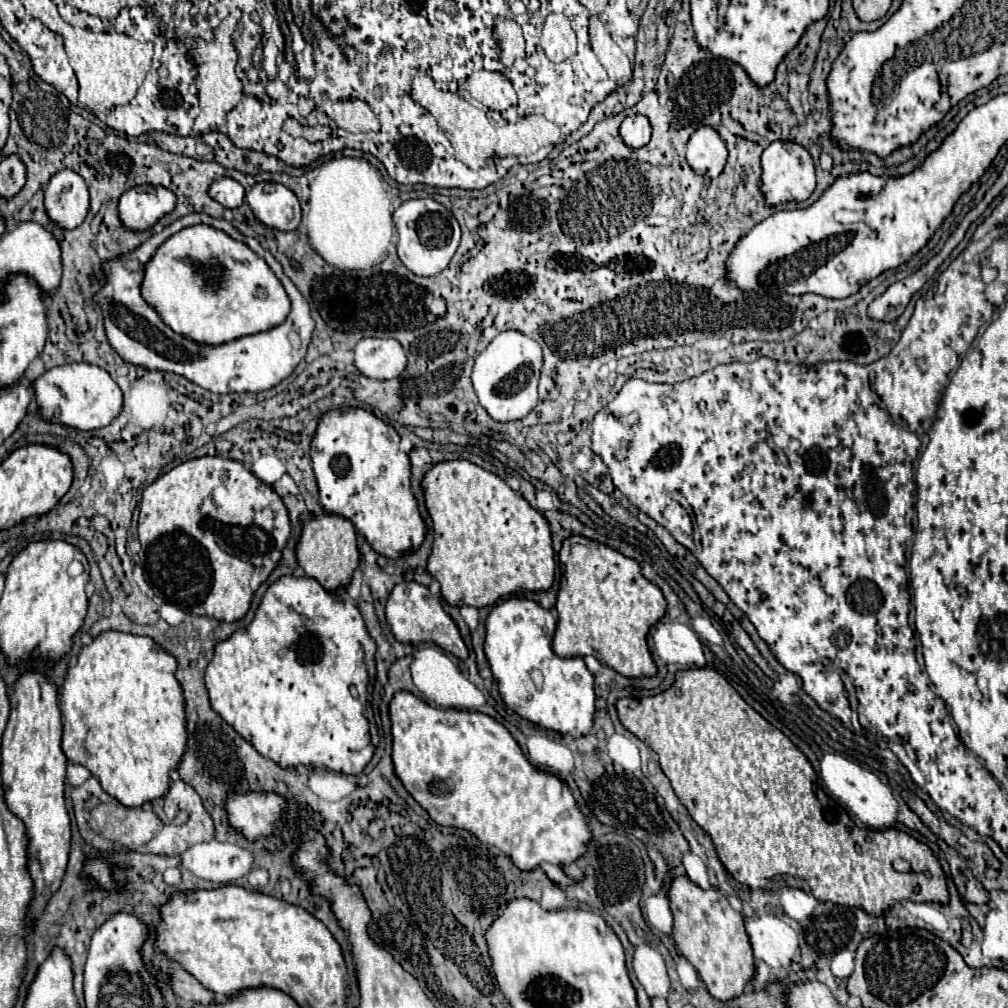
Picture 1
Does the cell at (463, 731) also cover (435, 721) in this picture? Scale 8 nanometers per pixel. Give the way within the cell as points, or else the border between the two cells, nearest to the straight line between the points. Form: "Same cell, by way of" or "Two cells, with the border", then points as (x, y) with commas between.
Same cell, by way of (452, 716)

